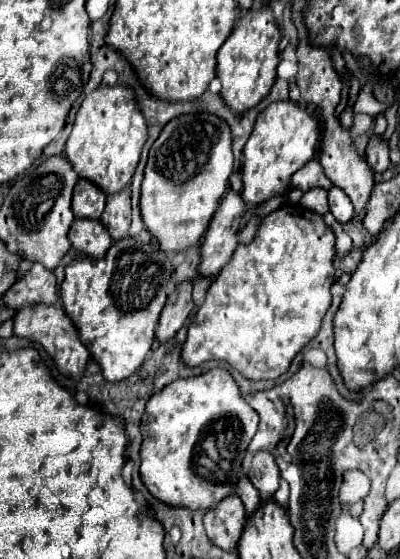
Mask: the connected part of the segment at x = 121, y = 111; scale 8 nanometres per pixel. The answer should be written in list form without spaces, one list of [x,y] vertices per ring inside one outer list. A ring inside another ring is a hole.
[[[102,84],[84,98],[76,114],[72,134],[66,142],[64,154],[80,178],[90,180],[104,194],[116,194],[130,184],[144,142],[146,122],[142,120],[142,112],[134,108],[134,96],[130,96],[126,88],[118,88],[118,84]]]

